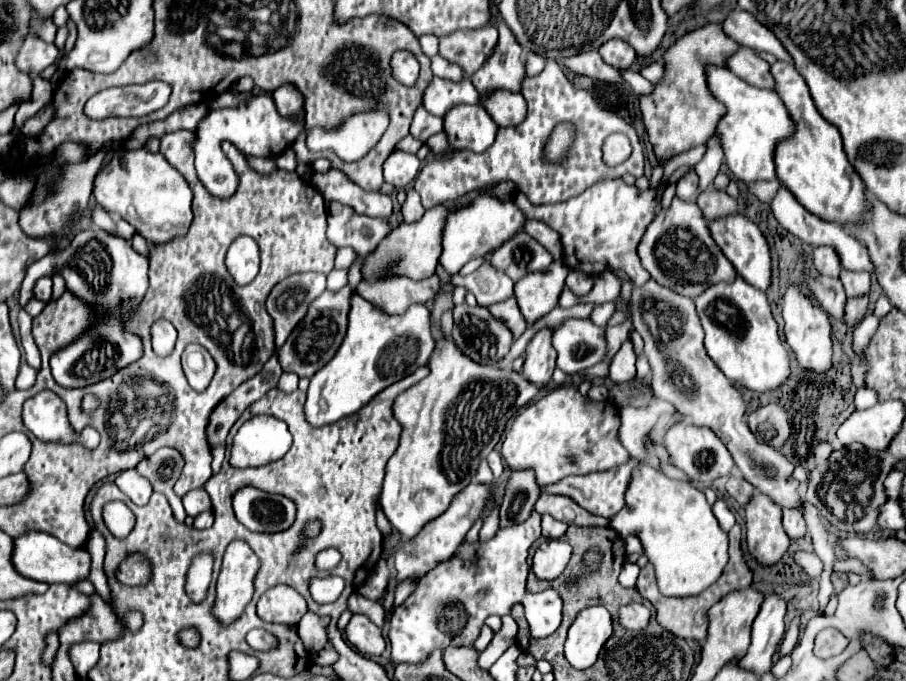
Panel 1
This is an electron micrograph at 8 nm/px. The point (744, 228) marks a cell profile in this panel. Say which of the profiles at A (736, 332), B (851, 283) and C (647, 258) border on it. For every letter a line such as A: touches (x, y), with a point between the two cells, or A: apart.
A: touches (751, 283)
B: apart
C: touches (721, 249)

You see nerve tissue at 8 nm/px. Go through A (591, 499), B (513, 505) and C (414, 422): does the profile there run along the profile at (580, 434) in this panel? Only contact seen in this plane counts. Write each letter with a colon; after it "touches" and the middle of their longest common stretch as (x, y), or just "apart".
A: touches (585, 473)
B: touches (532, 471)
C: touches (521, 409)

